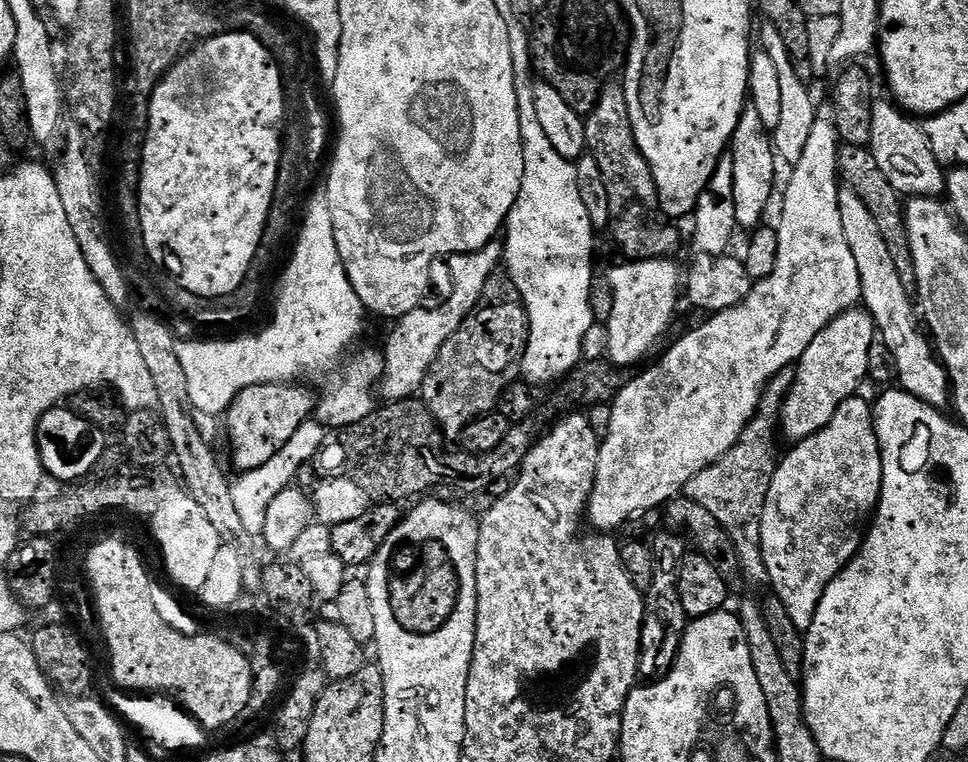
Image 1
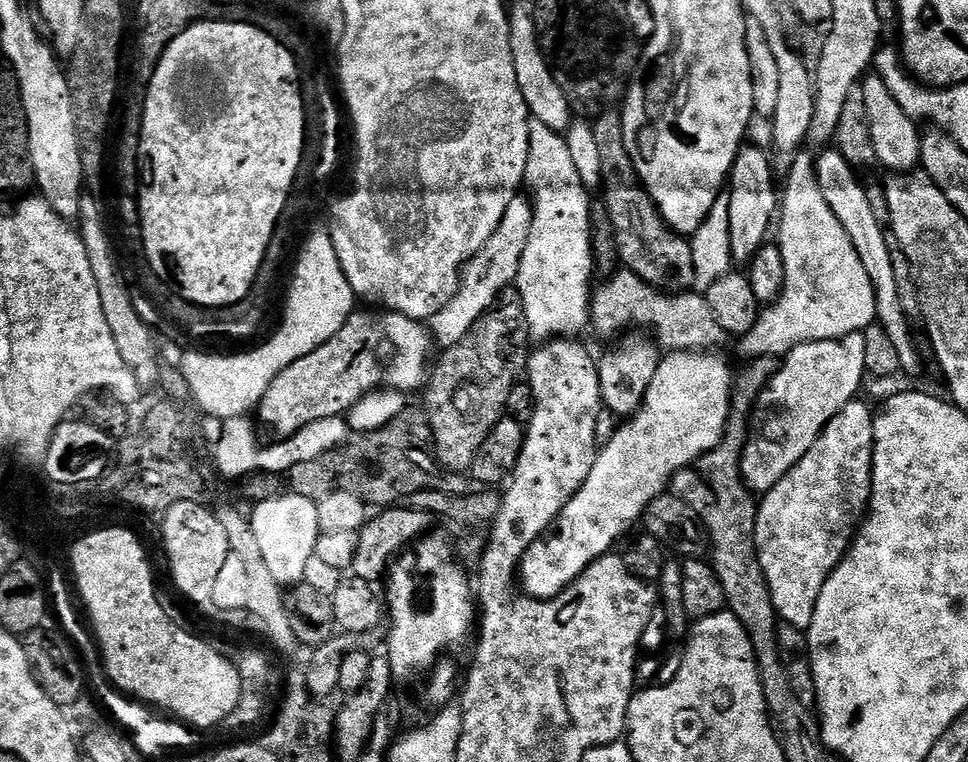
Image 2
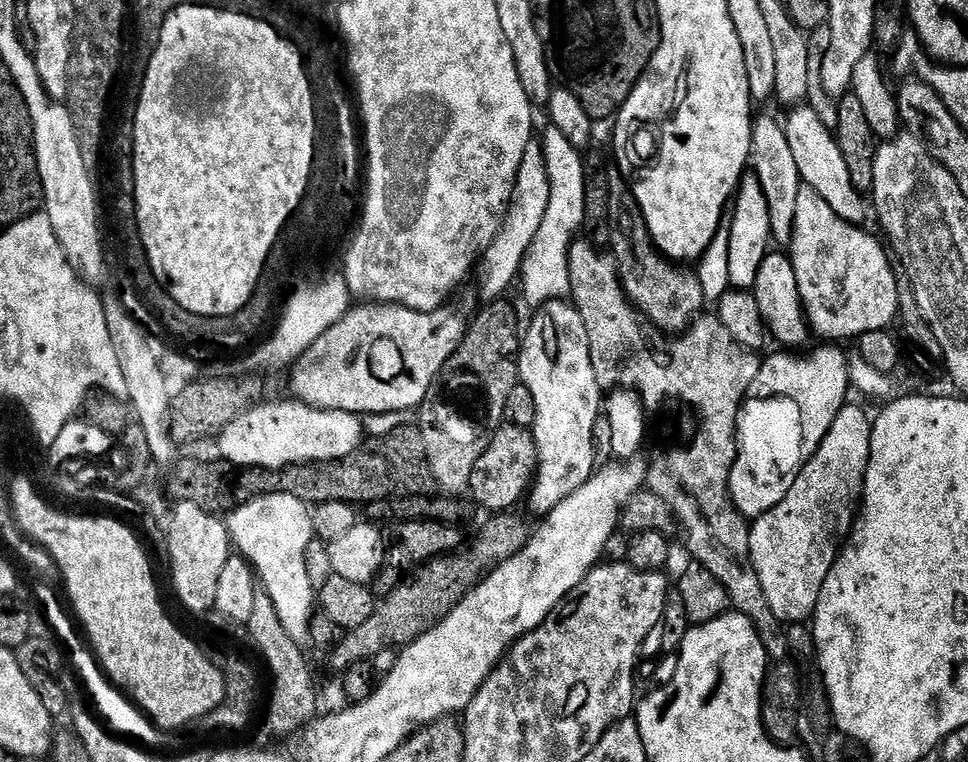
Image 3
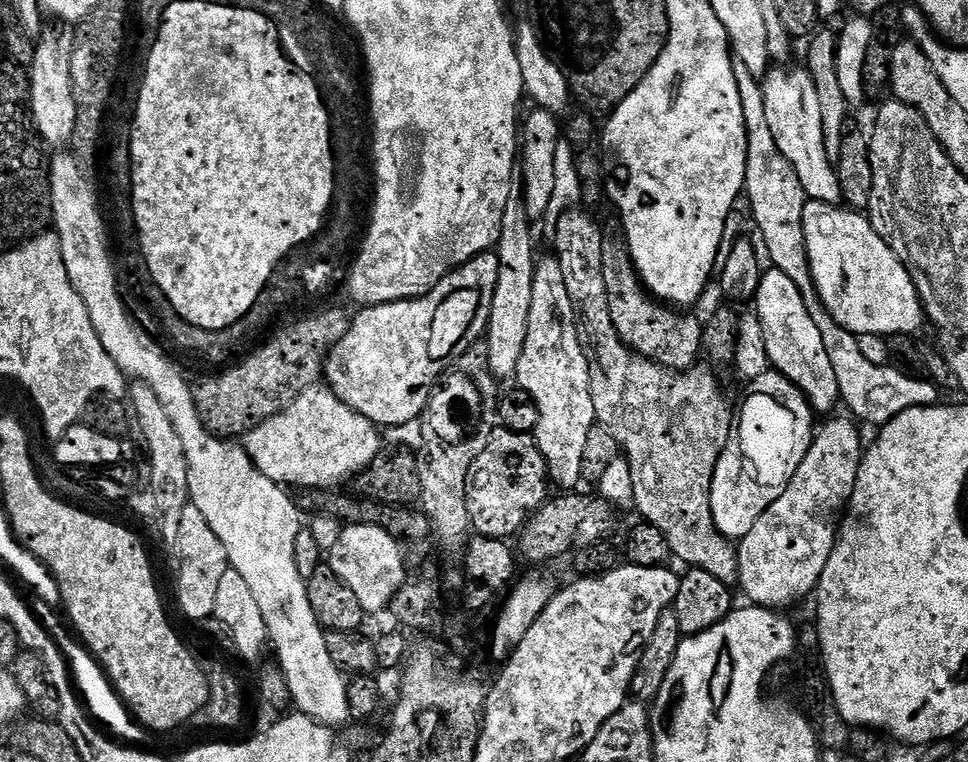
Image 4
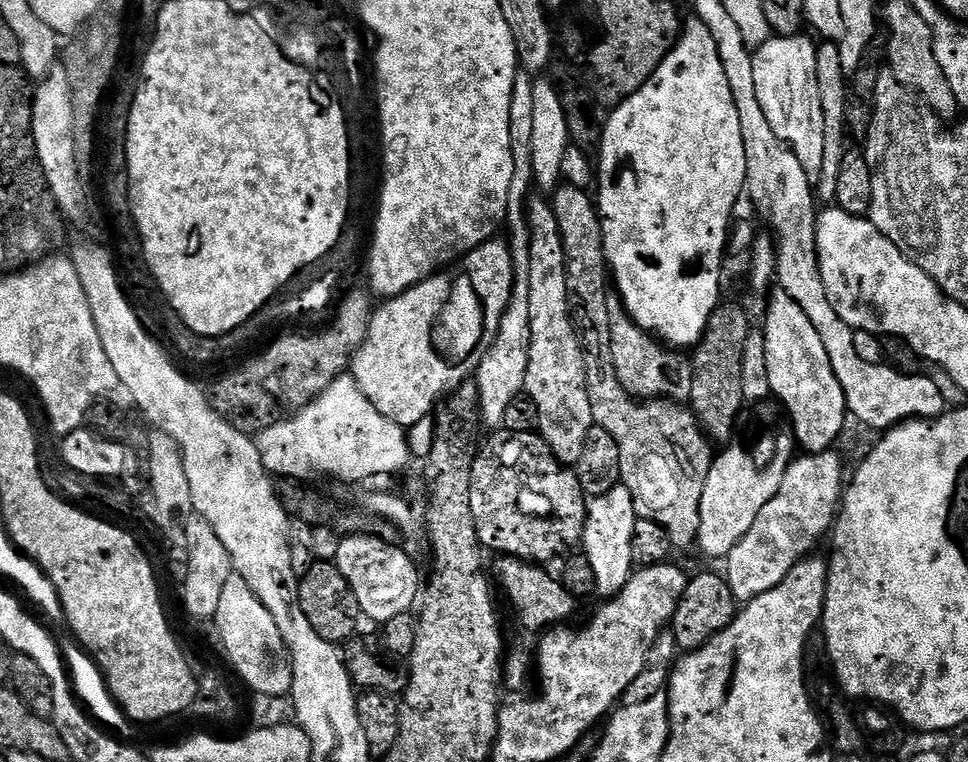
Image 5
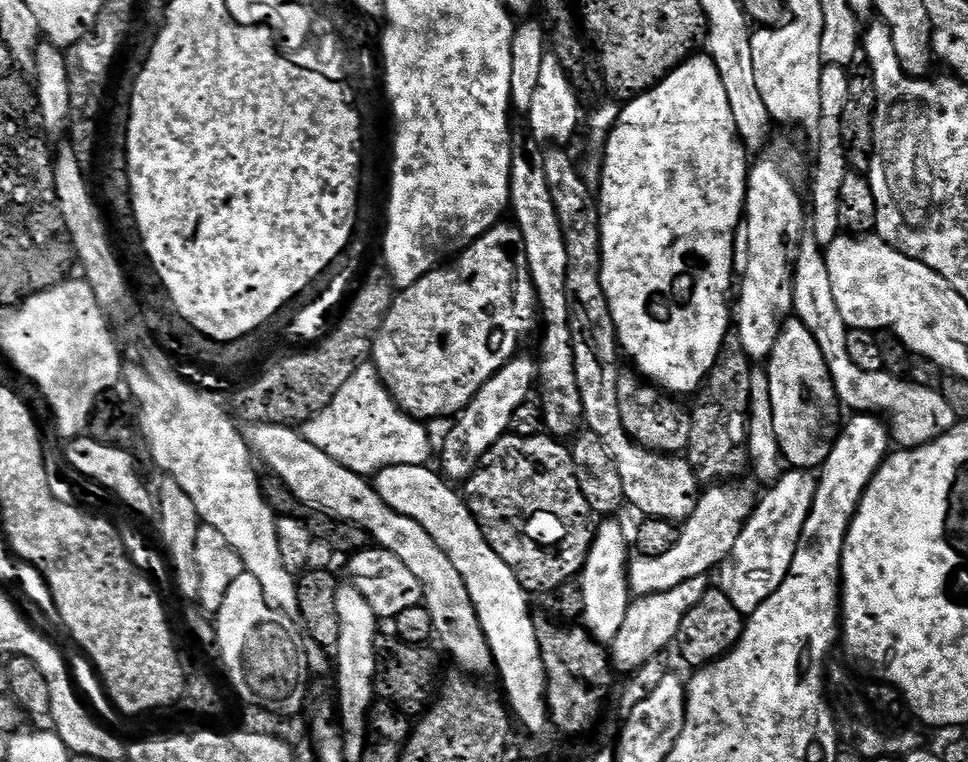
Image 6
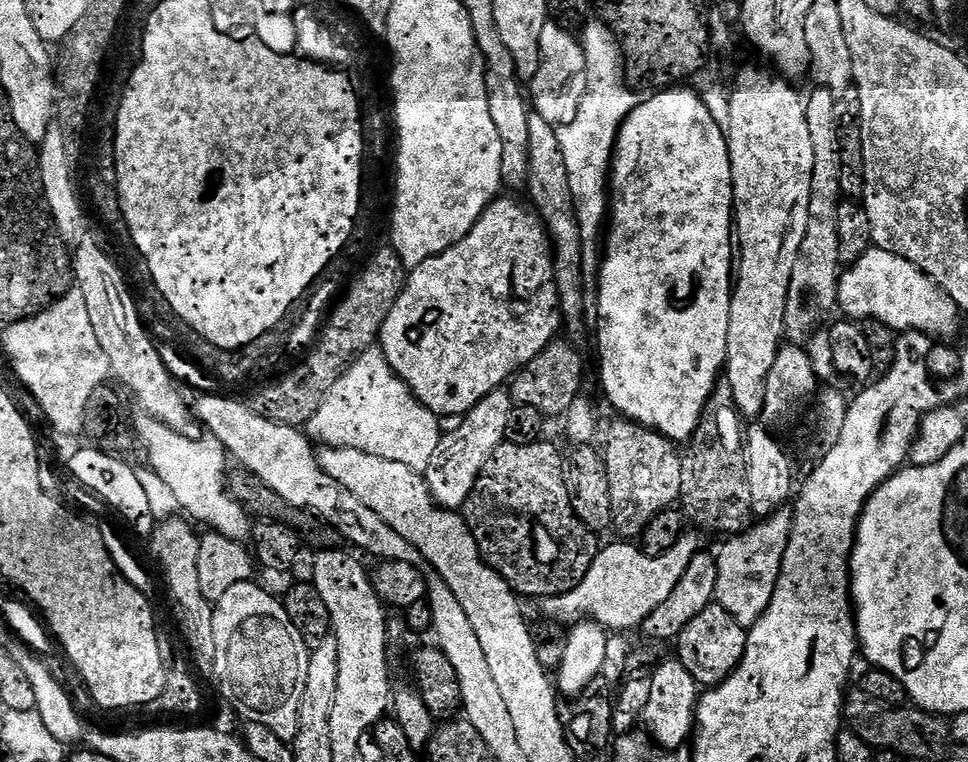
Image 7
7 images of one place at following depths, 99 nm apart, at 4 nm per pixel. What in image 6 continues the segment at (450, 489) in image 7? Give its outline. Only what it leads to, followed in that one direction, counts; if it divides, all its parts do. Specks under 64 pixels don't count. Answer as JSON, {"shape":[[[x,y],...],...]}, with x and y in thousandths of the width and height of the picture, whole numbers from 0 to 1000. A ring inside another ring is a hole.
{"shape":[[[535,465],[514,488],[508,492],[494,512],[491,522],[483,529],[482,534],[474,542],[467,568],[455,594],[457,602],[456,615],[462,629],[472,633],[482,631],[489,617],[496,609],[497,601],[510,584],[524,571],[527,550],[530,547],[535,533],[546,526],[549,512],[551,516],[556,493],[556,480],[553,471]]]}

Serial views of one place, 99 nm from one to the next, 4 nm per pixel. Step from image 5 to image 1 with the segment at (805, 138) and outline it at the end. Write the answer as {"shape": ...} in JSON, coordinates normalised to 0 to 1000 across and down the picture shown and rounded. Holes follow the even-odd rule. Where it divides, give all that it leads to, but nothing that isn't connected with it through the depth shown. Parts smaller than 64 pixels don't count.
{"shape":[[[878,244],[869,245],[866,270],[870,281],[870,302],[874,306],[874,319],[882,332],[886,365],[890,365],[892,403],[901,413],[901,421],[905,424],[907,438],[913,445],[915,454],[919,454],[924,475],[928,475],[929,508],[963,535],[978,537],[981,530],[979,490],[975,487],[975,479],[971,476],[960,442],[952,434],[943,390],[936,375],[932,375],[928,349],[924,349],[924,339],[919,339],[915,312],[911,312],[903,293],[903,281],[895,276],[895,265],[890,265],[890,260],[886,260],[886,255]]]}

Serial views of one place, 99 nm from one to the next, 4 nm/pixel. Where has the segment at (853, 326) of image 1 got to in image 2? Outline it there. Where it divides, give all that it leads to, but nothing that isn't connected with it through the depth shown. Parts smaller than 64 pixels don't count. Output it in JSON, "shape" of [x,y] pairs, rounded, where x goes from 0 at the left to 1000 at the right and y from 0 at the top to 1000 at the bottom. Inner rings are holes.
{"shape":[[[883,436],[868,446],[846,446],[824,454],[809,469],[804,487],[798,493],[793,508],[785,517],[779,537],[779,576],[769,587],[769,600],[764,608],[764,621],[769,623],[769,636],[778,648],[794,646],[829,601],[833,591],[845,580],[849,564],[872,537],[877,528],[885,524],[888,503],[895,499],[895,444],[892,436]]]}

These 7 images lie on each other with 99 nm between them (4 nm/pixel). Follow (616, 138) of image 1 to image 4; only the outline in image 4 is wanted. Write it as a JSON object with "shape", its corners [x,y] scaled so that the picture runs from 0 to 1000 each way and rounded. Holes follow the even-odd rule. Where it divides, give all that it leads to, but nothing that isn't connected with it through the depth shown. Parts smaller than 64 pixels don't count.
{"shape":[[[646,349],[642,357],[625,356],[624,364],[626,391],[630,396],[630,420],[648,457],[699,490],[720,482],[722,472],[719,471],[724,471],[727,455],[727,428],[724,416],[706,415],[702,411],[706,408],[679,396],[661,371],[661,361],[652,350]]]}

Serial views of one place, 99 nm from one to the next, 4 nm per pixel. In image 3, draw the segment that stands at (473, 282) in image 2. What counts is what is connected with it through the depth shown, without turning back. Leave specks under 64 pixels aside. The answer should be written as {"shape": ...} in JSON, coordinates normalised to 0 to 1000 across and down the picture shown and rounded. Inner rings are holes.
{"shape":[[[552,181],[539,202],[539,218],[535,218],[535,234],[531,239],[529,262],[525,266],[525,278],[517,293],[517,302],[510,318],[506,320],[494,343],[496,357],[496,388],[500,396],[512,396],[528,373],[534,371],[537,350],[541,346],[543,333],[560,302],[564,276],[568,272],[568,228],[564,226],[564,202],[561,188]]]}

